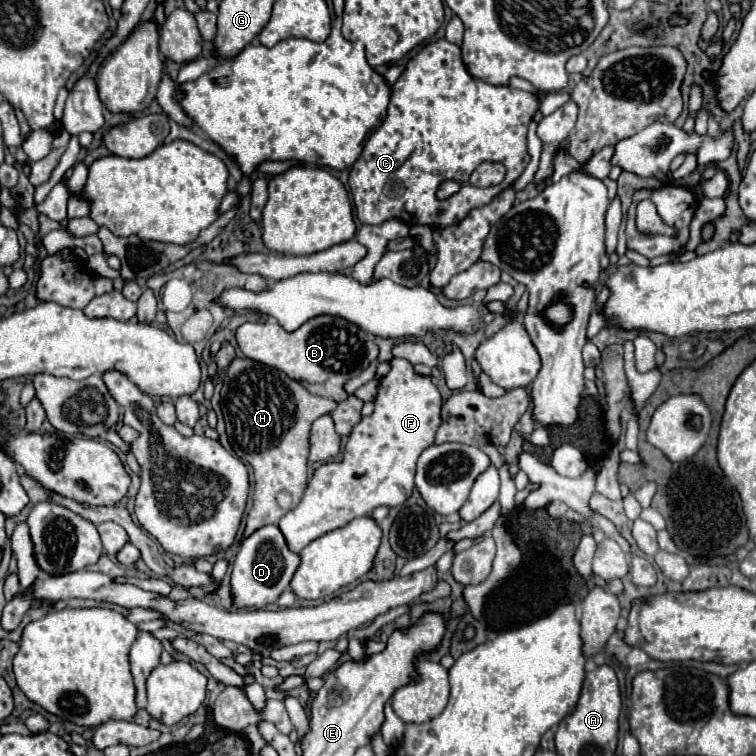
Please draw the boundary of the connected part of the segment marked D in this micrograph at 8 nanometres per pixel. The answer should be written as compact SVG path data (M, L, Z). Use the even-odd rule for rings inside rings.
M276 524L258 528L242 542L242 548L234 560L232 580L230 580L234 592L234 606L244 610L248 606L262 608L266 604L276 602L278 596L288 588L298 566L300 566L300 554L288 550L284 534L280 534L280 528Z

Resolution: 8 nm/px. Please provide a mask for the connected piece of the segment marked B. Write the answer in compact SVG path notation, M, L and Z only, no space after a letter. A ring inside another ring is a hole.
M328 314L310 318L292 334L288 334L278 322L274 322L272 326L266 322L244 322L236 330L236 342L246 358L282 370L290 378L298 380L308 392L334 398L336 402L342 402L346 398L342 384L348 378L358 376L370 362L378 358L378 346L372 334L364 332L360 326L344 318Z

